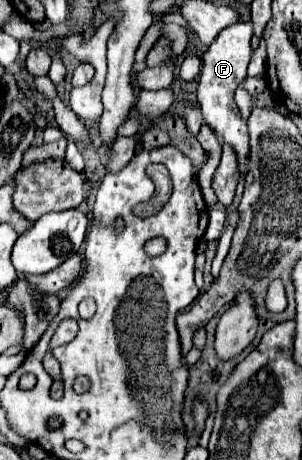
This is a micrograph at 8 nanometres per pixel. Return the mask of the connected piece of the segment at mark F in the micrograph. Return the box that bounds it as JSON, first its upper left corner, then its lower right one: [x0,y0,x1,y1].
[197,22,253,172]

